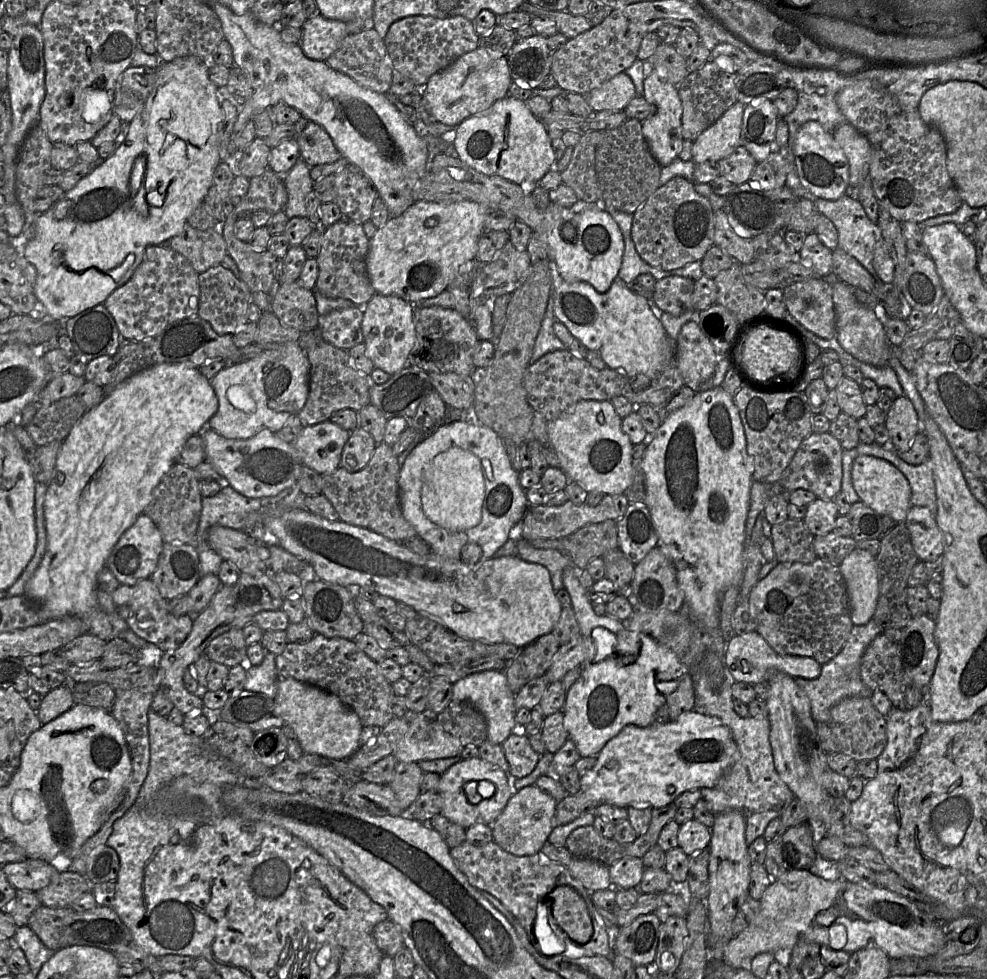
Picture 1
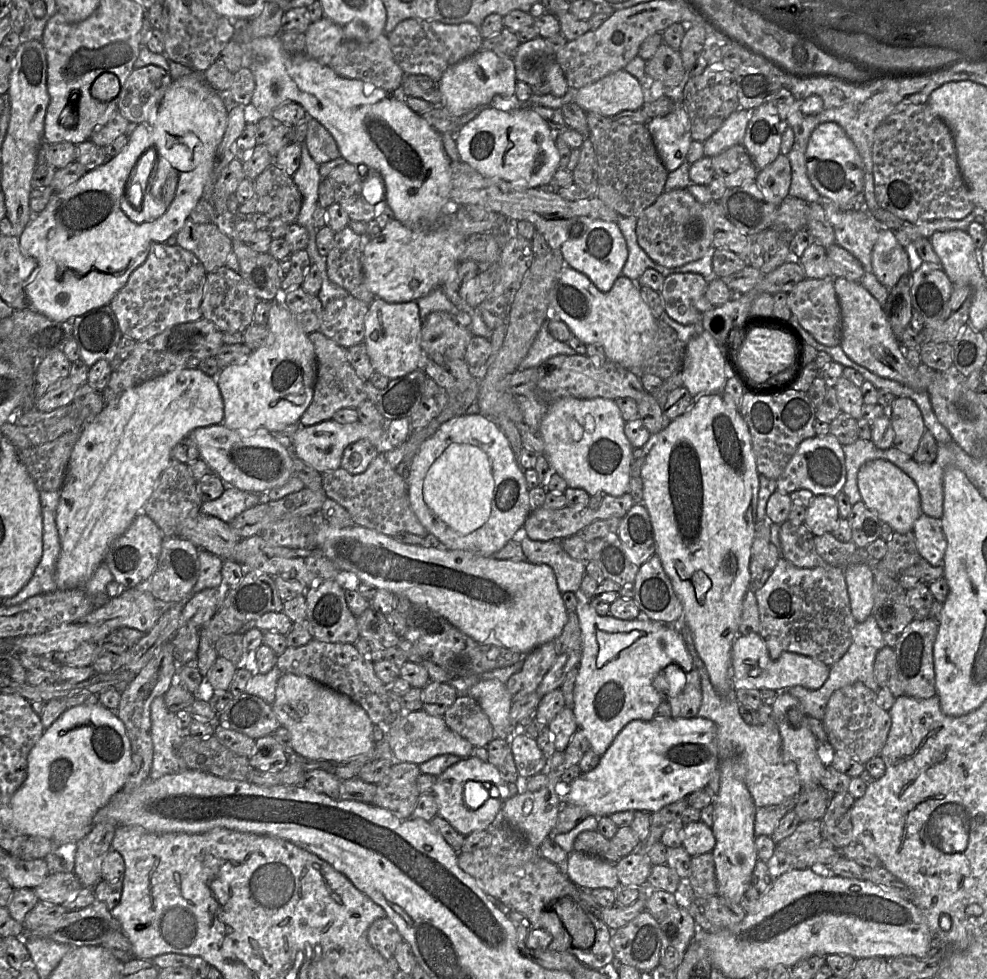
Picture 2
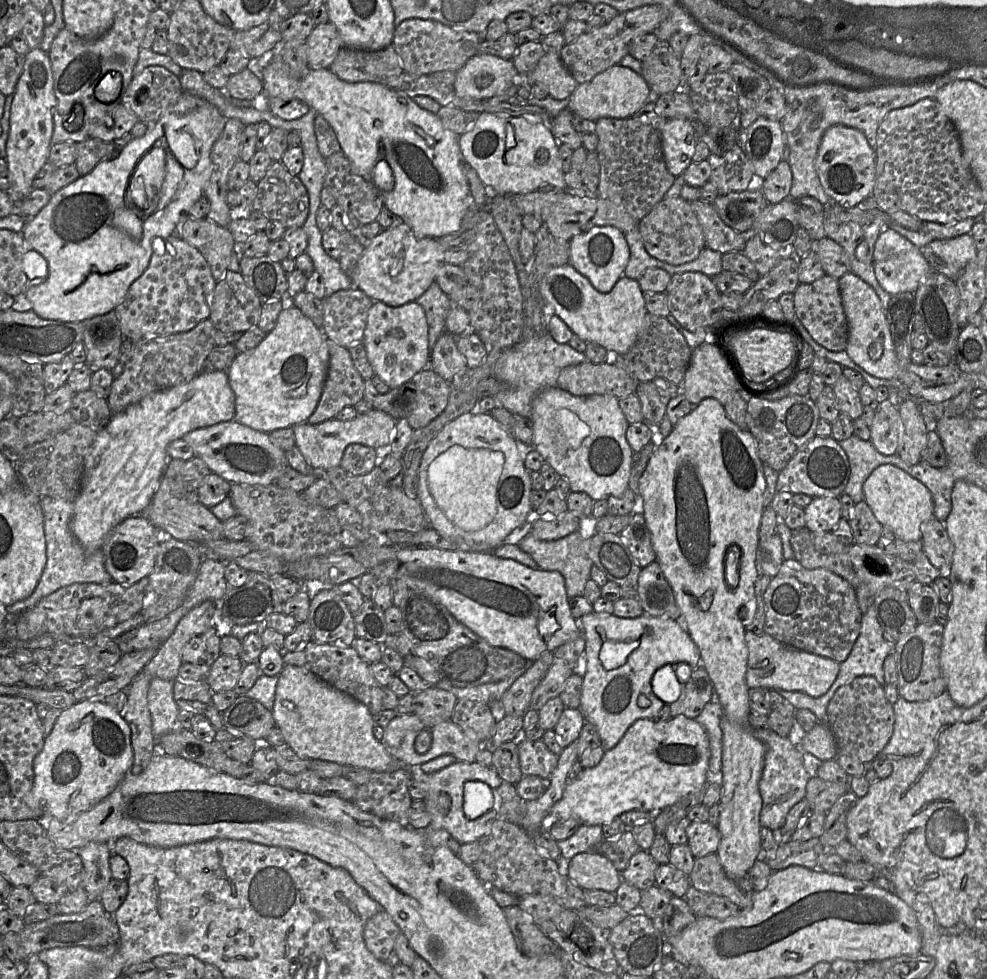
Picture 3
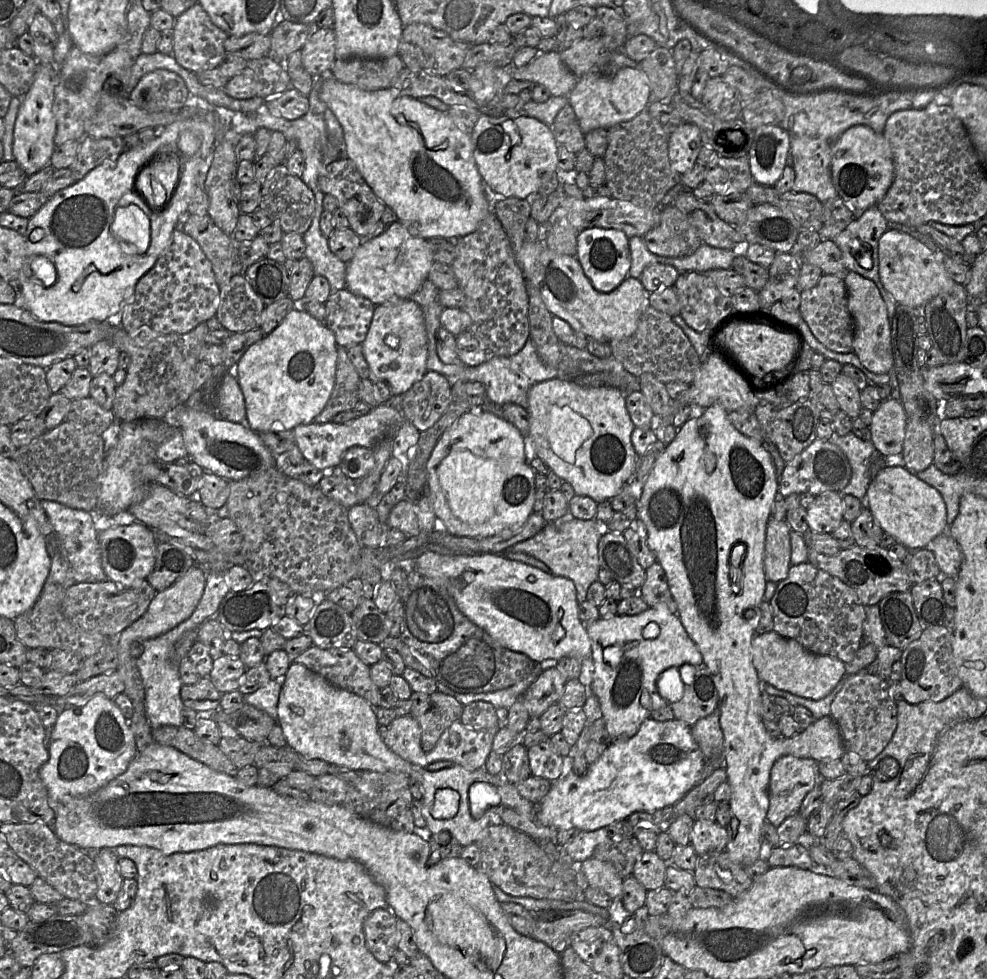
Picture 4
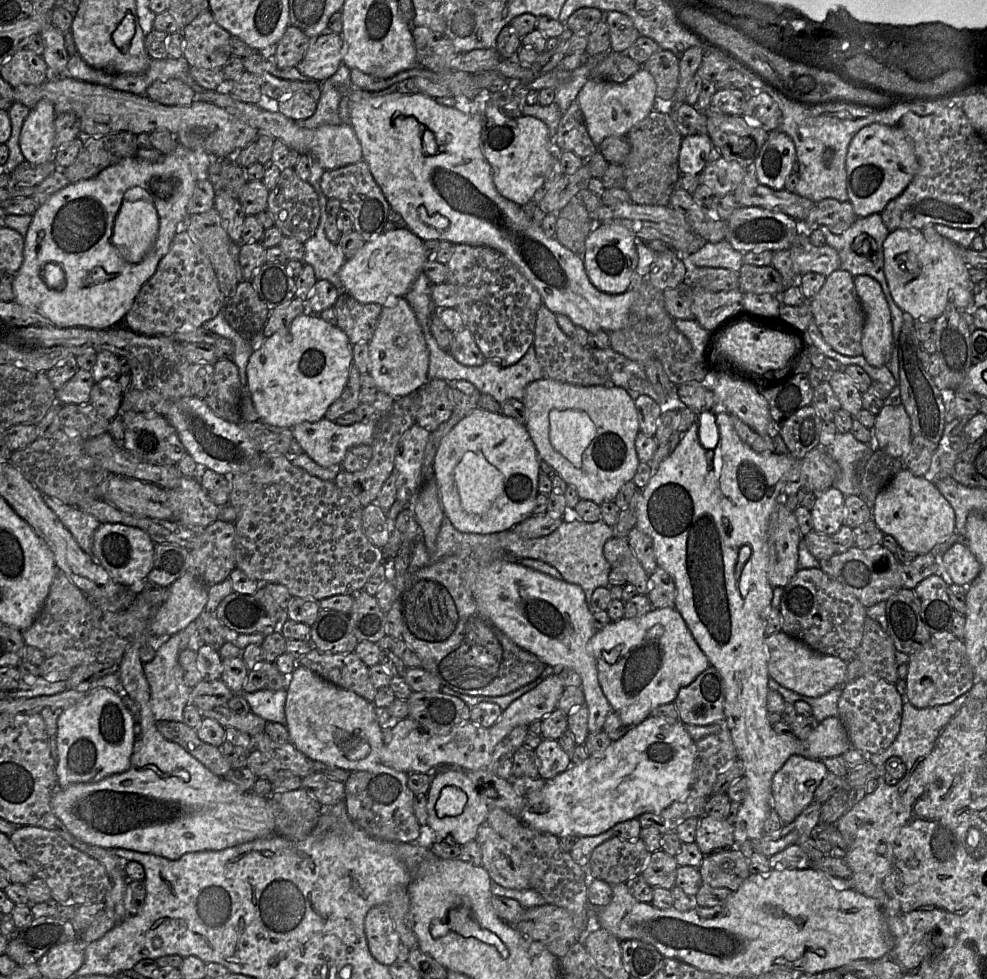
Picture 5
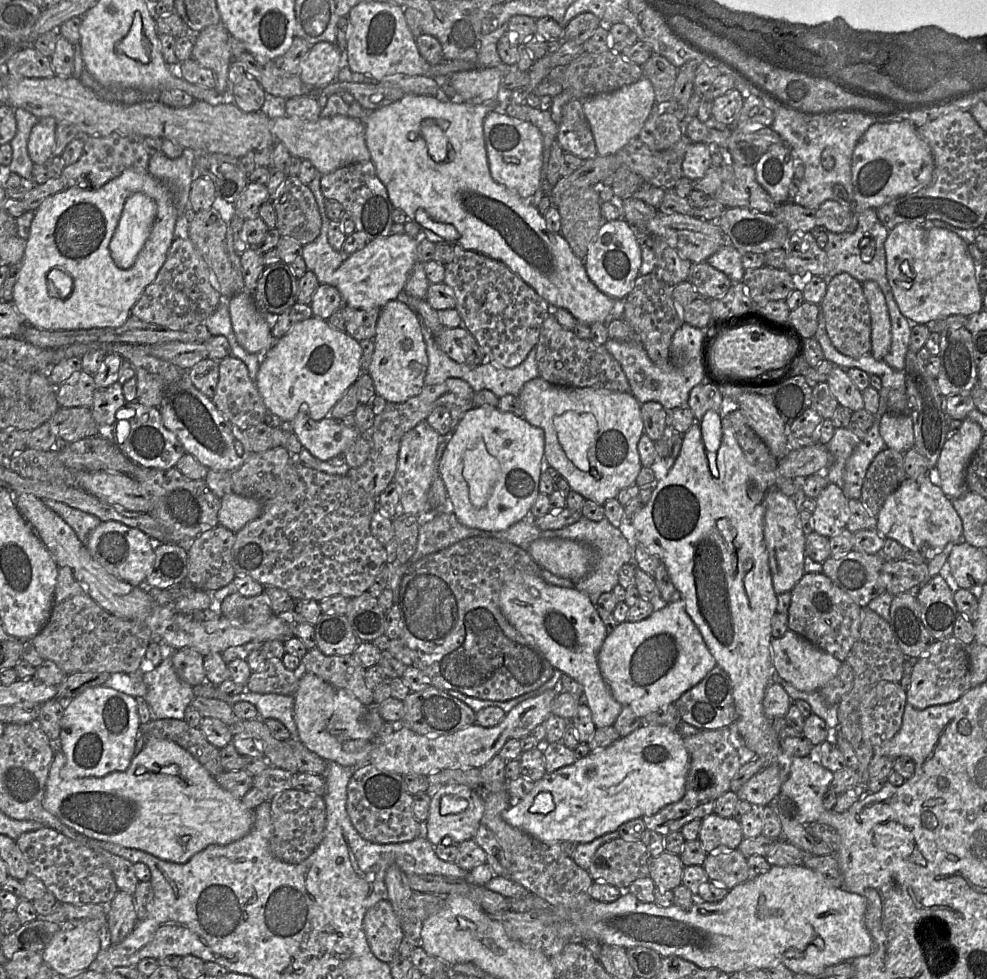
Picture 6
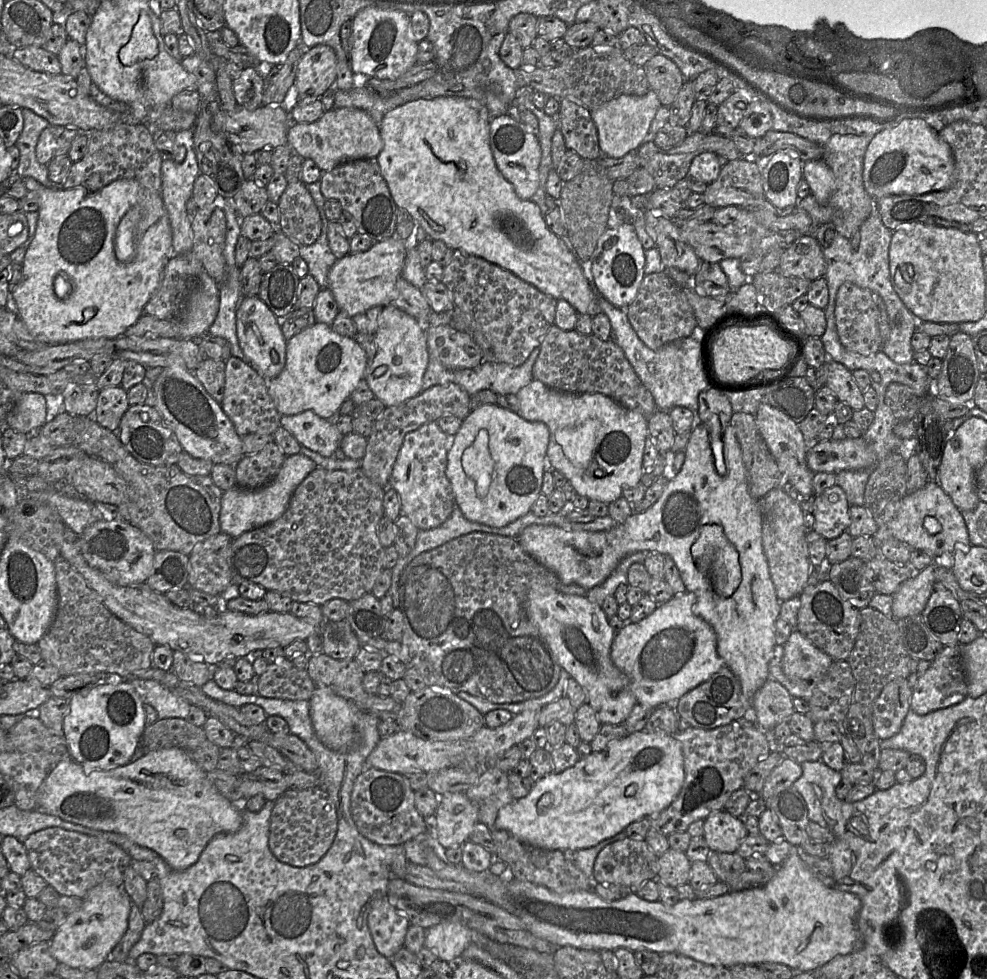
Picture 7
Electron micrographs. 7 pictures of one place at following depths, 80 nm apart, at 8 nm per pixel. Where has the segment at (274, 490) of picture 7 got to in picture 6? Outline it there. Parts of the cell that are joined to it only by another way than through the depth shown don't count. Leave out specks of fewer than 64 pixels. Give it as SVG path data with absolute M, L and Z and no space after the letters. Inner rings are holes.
M232 492L221 498L221 507L218 513L219 525L237 533L246 524L256 519L261 511L261 504L257 500Z

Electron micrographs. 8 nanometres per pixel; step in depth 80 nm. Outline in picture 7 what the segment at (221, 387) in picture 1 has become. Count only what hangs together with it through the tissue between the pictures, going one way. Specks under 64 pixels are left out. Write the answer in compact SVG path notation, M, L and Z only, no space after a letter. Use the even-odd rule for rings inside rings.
M316 322L287 341L285 367L277 377L266 379L268 393L282 416L311 410L321 418L334 420L342 403L351 396L359 381L365 378L367 365L365 350L353 338L338 334L331 325Z

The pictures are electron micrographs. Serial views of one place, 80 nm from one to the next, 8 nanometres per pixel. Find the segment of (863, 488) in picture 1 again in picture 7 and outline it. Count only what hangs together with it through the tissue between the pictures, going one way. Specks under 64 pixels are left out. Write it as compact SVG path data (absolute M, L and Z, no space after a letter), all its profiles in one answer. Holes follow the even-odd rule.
M929 480L927 484L913 492L907 493L900 501L896 514L891 521L878 528L872 536L878 547L889 538L896 538L905 542L911 548L925 550L934 558L951 557L958 547L967 547L970 544L965 520L961 511L955 506L952 499L944 492L935 481ZM926 516L932 516L941 524L941 530L930 534L924 527Z

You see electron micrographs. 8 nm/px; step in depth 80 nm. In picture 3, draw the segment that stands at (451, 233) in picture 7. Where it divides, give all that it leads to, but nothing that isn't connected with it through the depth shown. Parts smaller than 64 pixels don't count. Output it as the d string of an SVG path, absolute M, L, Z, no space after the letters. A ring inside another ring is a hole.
M280 48L274 52L274 56L271 61L268 63L267 66L262 69L260 78L263 82L263 94L267 98L278 97L282 99L300 99L306 102L309 107L313 108L319 115L322 115L335 131L335 134L341 146L341 150L352 164L353 171L357 175L362 176L365 180L369 182L372 182L372 184L376 188L377 186L373 181L374 169L381 168L385 171L387 176L390 175L392 177L393 188L386 192L379 190L382 194L383 203L403 223L407 224L417 237L441 238L443 236L457 232L460 229L464 216L473 206L473 197L470 192L468 180L463 172L463 156L459 145L459 135L449 129L446 129L435 113L420 108L412 98L394 88L389 88L385 85L372 82L345 82L339 79L335 74L333 74L329 68L318 70L310 69L304 77L294 78L287 72L285 68L285 64L280 54ZM569 263L552 268L543 277L540 294L574 334L585 342L599 344L611 354L624 354L632 348L647 314L637 280L622 275L610 292L601 293Z

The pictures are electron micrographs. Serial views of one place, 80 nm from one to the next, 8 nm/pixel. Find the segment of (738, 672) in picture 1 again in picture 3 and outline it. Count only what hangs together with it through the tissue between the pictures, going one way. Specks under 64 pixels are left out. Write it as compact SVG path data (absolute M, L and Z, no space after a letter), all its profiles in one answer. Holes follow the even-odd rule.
M745 633L748 647L746 683L751 688L800 691L812 697L824 695L838 676L840 663L784 645L768 634Z

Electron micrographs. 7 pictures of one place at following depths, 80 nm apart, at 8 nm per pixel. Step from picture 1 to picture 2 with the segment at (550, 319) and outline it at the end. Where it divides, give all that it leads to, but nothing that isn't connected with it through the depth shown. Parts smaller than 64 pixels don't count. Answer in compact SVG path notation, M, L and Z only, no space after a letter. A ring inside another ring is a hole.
M549 319L542 323L534 342L518 369L527 369L538 366L547 359L556 355L576 354L567 342L556 340L548 330Z

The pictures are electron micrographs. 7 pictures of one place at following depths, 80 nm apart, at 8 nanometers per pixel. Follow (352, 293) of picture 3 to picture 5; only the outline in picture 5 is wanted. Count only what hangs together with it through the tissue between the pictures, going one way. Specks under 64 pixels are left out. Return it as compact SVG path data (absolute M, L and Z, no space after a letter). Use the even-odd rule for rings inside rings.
M341 292L333 306L336 326L348 337L352 345L369 342L374 334L383 306L361 303L346 292Z

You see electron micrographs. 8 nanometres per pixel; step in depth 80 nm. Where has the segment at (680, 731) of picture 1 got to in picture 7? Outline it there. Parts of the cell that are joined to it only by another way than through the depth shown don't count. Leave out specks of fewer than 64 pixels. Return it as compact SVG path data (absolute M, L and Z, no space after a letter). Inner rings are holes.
M645 730L633 732L622 739L614 740L607 744L607 746L598 752L593 752L587 757L579 759L579 761L565 769L560 773L550 773L538 781L534 782L529 794L523 798L514 800L512 803L503 806L495 821L497 829L506 830L514 837L527 844L549 850L580 850L593 847L603 840L613 837L616 834L623 832L624 829L632 822L641 820L642 818L656 815L666 809L673 800L678 796L685 779L684 757L682 751L682 744L672 735L664 732L647 732Z

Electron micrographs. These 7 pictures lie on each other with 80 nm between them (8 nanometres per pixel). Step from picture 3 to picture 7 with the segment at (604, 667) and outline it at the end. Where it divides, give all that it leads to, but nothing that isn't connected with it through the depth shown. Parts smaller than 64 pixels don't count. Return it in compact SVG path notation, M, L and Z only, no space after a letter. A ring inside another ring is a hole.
M692 592L674 595L670 600L659 604L648 617L637 623L628 623L616 632L611 645L611 660L628 678L637 703L651 707L673 705L683 695L726 666L717 652L717 636L713 628L692 611L695 601L696 596Z

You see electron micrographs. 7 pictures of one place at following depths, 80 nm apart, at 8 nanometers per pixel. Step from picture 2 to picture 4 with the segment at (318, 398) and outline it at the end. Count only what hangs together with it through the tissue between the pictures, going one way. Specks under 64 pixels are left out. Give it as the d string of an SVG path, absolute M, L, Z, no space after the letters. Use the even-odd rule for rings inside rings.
M338 347L335 384L329 400L313 423L326 423L340 412L352 410L359 401L360 377L352 365L347 348Z

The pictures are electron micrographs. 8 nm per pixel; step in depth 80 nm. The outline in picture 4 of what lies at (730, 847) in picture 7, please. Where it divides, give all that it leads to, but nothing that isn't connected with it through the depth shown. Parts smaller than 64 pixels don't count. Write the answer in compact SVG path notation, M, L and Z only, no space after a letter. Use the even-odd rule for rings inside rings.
M695 820L690 832L690 845L699 857L724 851L727 842L726 826L715 821Z

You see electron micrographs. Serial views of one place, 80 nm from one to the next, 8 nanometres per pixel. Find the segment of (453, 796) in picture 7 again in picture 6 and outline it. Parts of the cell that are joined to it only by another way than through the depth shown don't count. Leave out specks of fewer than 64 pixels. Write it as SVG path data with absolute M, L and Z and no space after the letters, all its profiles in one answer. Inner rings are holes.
M444 784L431 789L431 802L429 816L426 820L427 839L434 845L442 844L445 837L451 838L456 845L464 841L473 839L475 836L484 814L484 802L476 789L472 789L462 784ZM444 795L455 795L463 800L466 804L461 812L441 814L441 801Z

